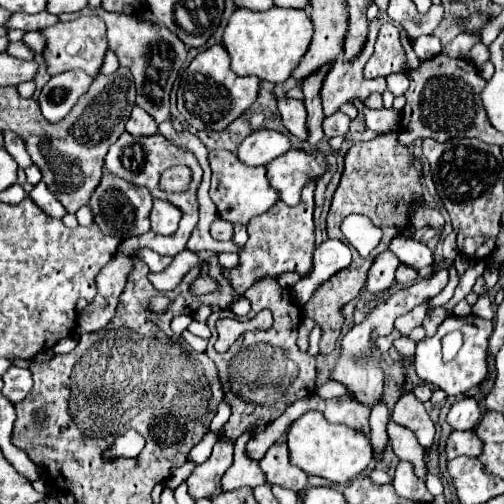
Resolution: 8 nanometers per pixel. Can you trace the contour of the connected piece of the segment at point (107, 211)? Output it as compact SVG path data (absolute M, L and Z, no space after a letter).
M104 171L100 185L92 191L92 197L88 201L92 215L94 215L94 223L102 229L104 235L116 235L120 239L128 239L134 235L142 235L150 229L150 209L152 209L152 195L148 193L148 189L132 185L128 181L122 181L120 177Z

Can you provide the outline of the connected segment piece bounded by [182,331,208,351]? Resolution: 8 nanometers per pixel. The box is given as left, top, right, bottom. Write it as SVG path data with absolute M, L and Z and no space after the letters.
M184 331L182 337L184 337L184 341L186 341L194 351L206 351L206 343L208 343L206 339L200 339L200 337L192 335L190 331Z

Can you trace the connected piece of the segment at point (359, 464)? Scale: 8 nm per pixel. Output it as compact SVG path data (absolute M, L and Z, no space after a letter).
M308 411L296 419L288 429L288 455L290 463L308 475L318 475L334 483L348 483L360 475L372 459L372 445L368 437L348 425L332 425L322 413Z

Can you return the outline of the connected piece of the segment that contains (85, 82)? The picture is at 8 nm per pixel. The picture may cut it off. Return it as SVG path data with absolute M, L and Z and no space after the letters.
M80 69L50 77L40 93L40 109L48 121L60 121L68 115L74 103L88 91L92 77Z

